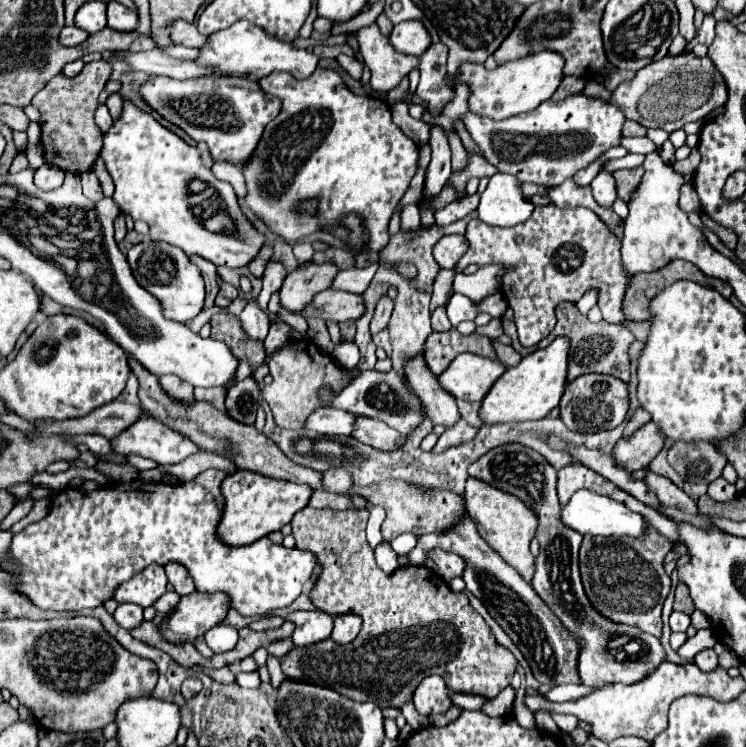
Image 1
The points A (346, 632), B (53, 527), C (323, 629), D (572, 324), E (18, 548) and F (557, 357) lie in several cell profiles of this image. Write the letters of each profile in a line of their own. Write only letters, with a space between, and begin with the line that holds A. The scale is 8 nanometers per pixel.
A
B E
C
D
F

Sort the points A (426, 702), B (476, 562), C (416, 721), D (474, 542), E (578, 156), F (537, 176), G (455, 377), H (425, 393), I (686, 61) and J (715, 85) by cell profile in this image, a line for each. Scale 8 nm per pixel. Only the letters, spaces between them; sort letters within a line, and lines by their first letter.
A
B D
C
E F
G
H
I J

